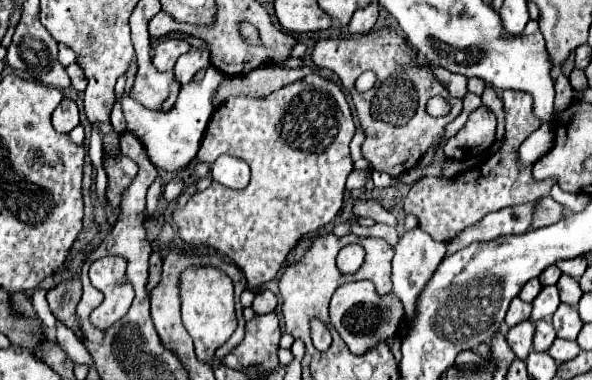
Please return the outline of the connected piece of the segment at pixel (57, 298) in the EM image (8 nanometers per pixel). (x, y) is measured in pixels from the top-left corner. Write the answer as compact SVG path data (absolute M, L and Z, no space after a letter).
M80 279L62 281L62 283L56 285L54 289L50 289L48 295L46 295L48 305L50 305L52 313L56 315L56 319L60 319L60 321L66 323L70 329L74 329L78 337L80 337L80 329L78 329L74 311L76 311L76 303L80 301L80 295L82 295Z

